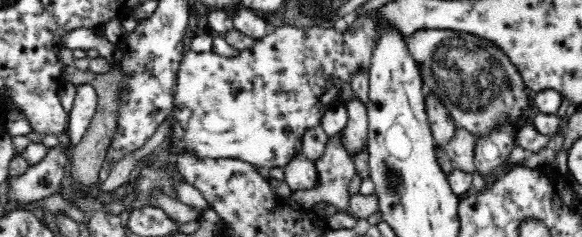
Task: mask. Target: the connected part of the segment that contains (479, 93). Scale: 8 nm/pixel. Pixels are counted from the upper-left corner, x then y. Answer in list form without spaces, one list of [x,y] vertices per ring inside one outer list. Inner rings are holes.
[[[419,28],[409,34],[406,40],[413,60],[419,66],[425,92],[433,93],[445,105],[456,128],[463,128],[479,138],[489,133],[489,129],[497,127],[499,123],[507,123],[507,120],[511,120],[516,124],[518,117],[529,105],[532,93],[525,88],[521,76],[517,74],[517,70],[507,56],[486,39],[461,31]]]

